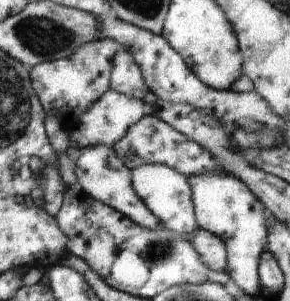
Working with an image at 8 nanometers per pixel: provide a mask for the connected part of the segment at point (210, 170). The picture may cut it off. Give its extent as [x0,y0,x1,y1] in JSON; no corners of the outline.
[112,112,228,178]

